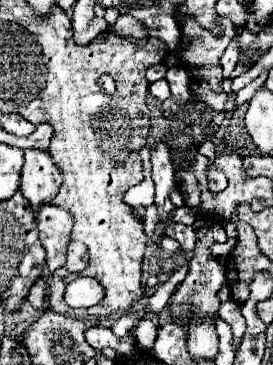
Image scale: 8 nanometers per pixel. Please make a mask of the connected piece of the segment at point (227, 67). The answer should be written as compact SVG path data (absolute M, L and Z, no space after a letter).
M239 26L237 28L236 36L231 41L229 46L226 48L225 52L223 53L220 63L223 68L222 77L223 79L228 78L232 71L235 69L235 66L238 63L238 41L237 37L241 34L241 30L243 30L243 26Z

